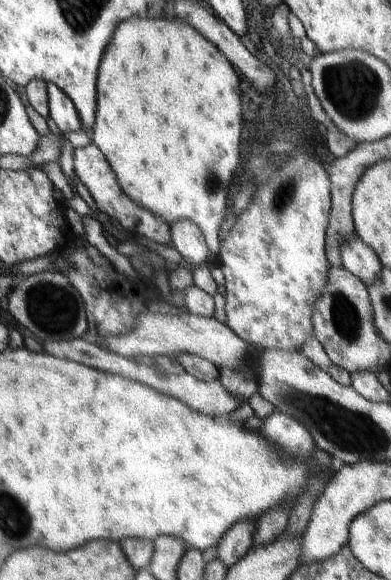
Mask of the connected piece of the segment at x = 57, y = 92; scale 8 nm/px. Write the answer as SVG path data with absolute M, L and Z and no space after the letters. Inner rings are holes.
M47 83L49 116L58 125L62 134L83 129L78 112L72 100L56 84Z

